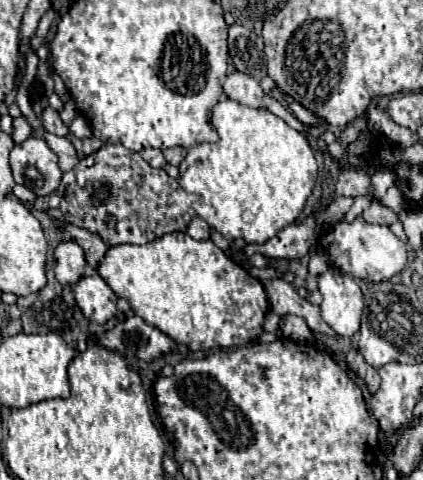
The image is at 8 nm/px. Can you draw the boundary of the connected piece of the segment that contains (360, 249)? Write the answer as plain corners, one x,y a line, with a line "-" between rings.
355,218
353,224
341,220
321,238
321,244
329,250
333,264
339,266
345,274
371,282
389,280
391,276
399,274
407,264
407,244
399,240
389,230
389,226
373,226
363,222
363,218

